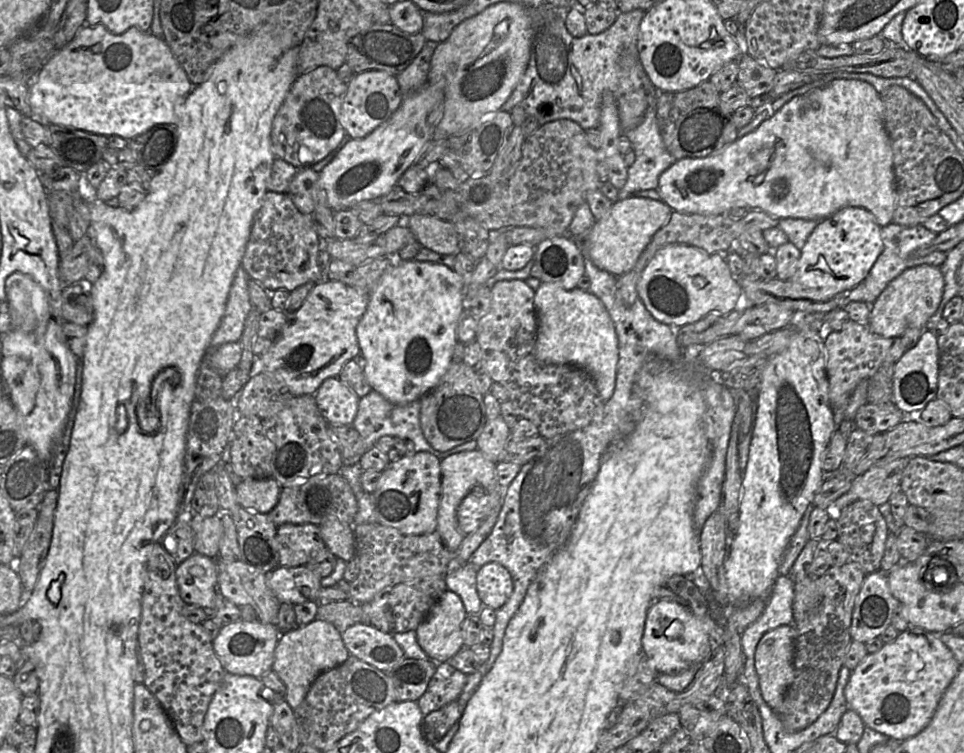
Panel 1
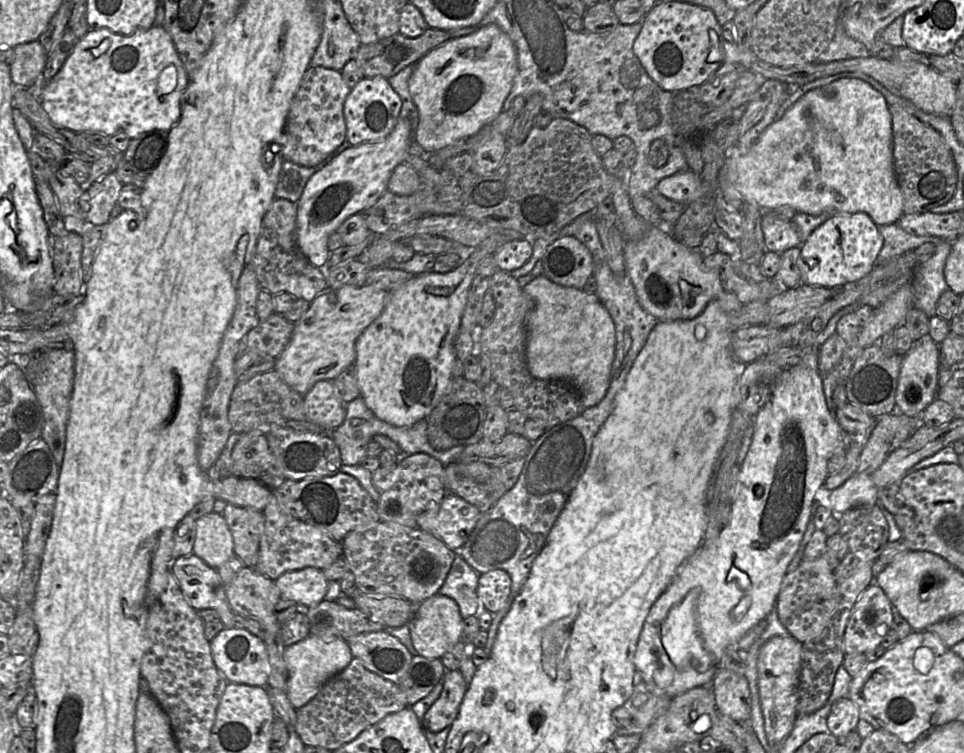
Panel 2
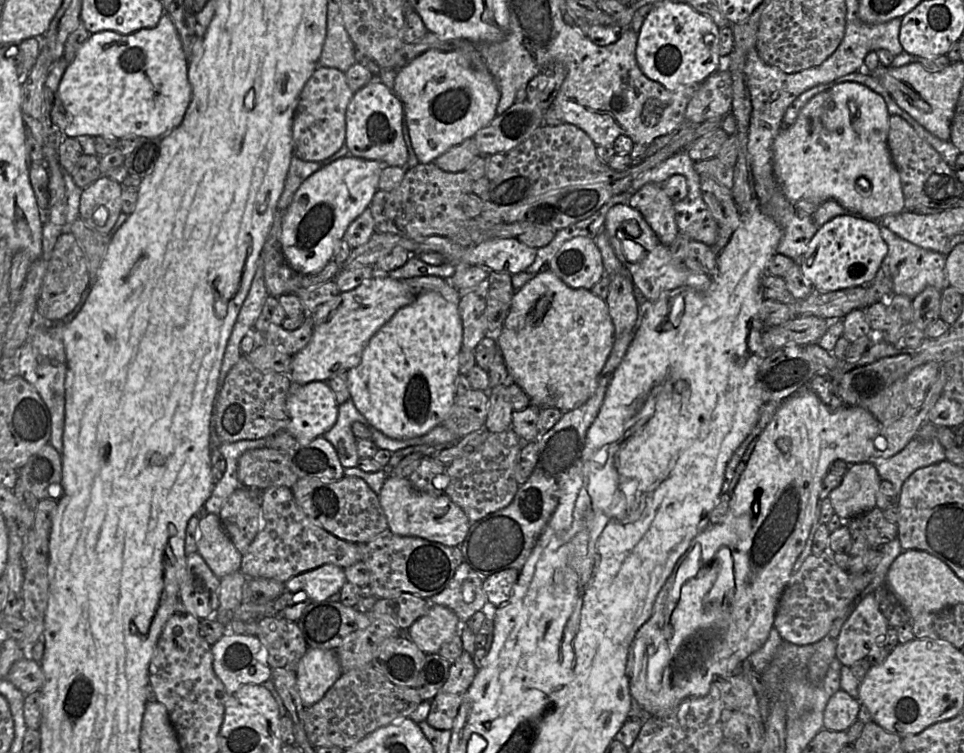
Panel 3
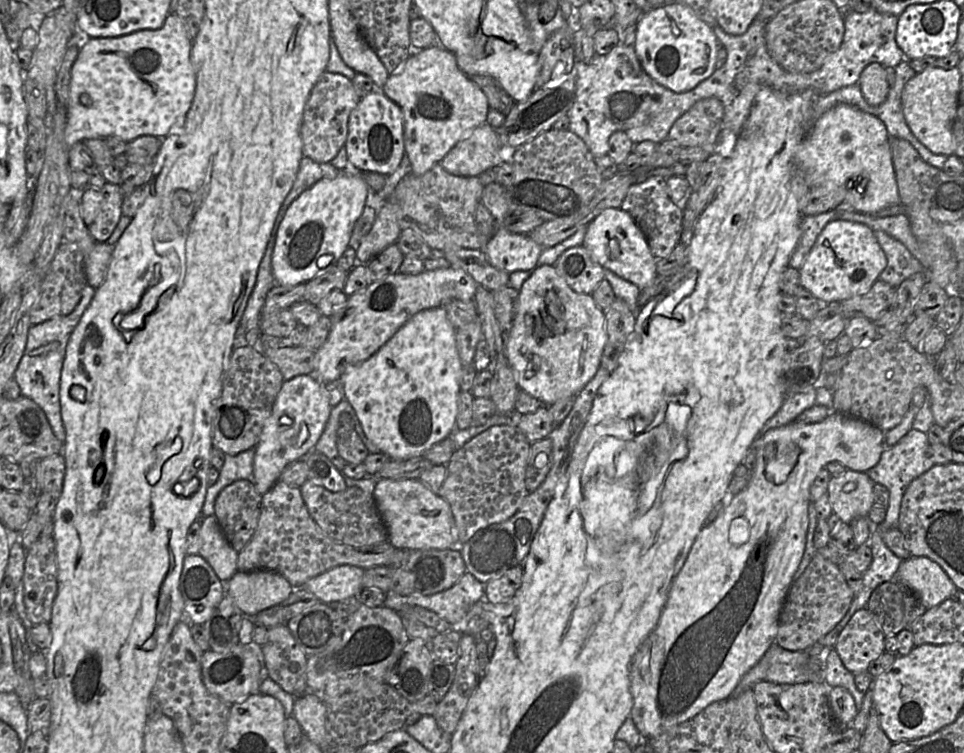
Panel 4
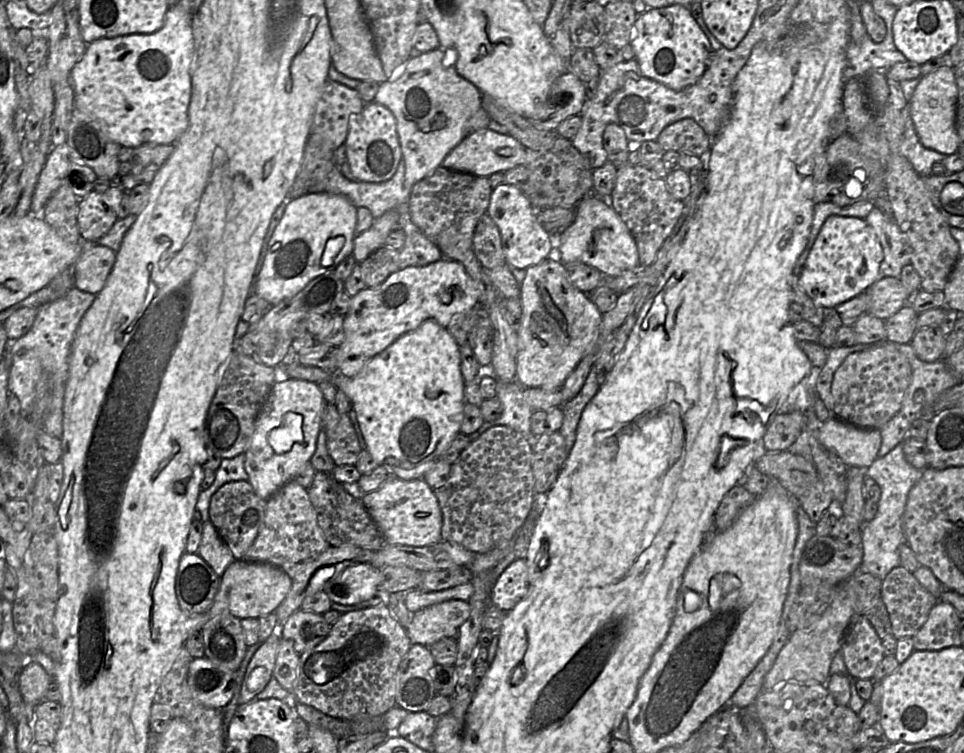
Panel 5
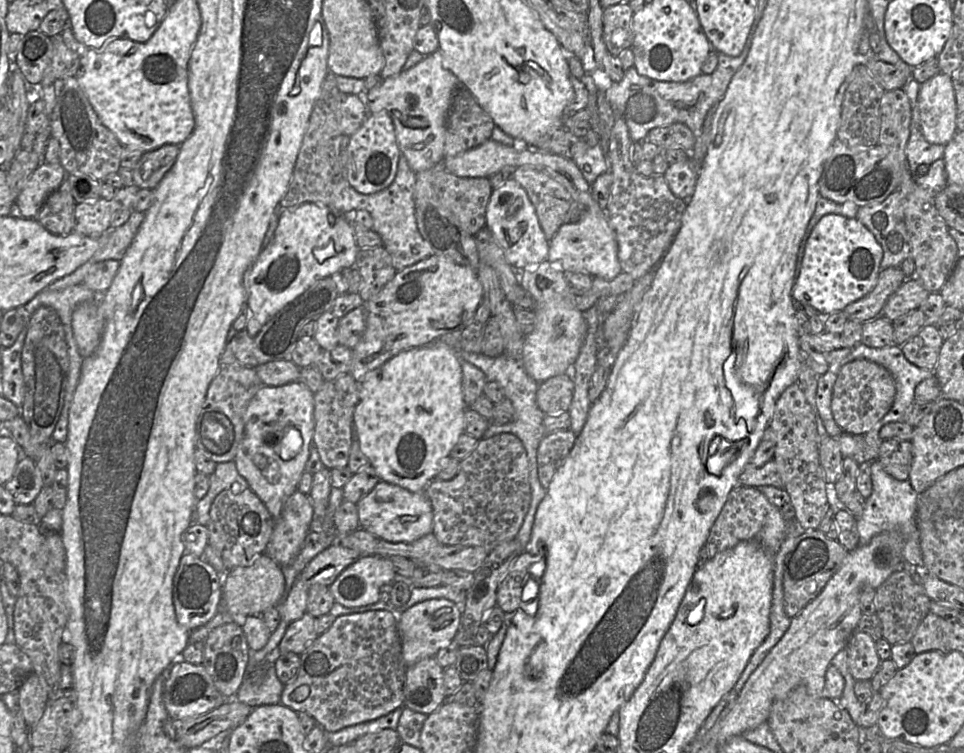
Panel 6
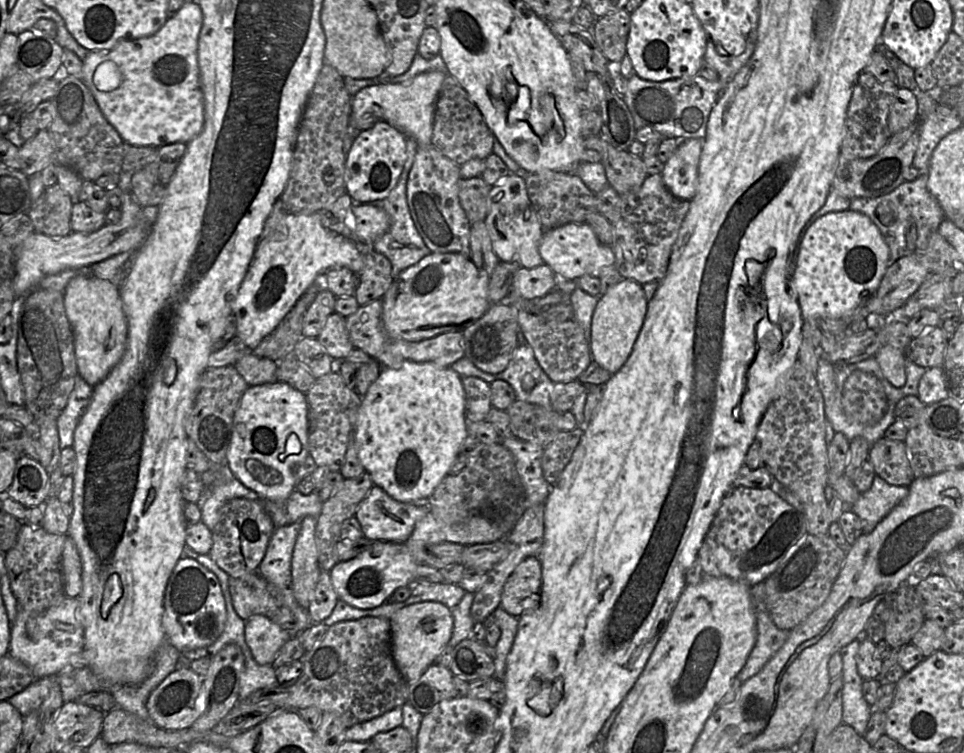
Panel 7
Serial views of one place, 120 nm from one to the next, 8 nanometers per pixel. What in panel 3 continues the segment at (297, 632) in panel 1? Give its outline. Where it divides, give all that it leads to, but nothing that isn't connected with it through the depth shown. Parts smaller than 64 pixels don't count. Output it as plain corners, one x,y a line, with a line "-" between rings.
308,648
296,670
297,687
304,707
321,700
342,673
336,650

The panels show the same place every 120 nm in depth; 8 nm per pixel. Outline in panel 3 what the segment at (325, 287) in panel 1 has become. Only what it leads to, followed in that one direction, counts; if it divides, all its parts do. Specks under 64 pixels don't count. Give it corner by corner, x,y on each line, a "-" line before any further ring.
377,273
372,279
316,308
311,314
313,334
309,343
292,356
289,377
297,384
325,381
356,367
371,337
416,296
400,279

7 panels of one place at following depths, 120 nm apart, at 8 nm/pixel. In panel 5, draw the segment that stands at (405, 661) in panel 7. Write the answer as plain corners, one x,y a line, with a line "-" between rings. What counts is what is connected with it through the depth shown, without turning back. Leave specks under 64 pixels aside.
448,600
416,611
410,624
405,627
412,644
430,647
442,638
456,638
460,626
470,615
470,604
463,600

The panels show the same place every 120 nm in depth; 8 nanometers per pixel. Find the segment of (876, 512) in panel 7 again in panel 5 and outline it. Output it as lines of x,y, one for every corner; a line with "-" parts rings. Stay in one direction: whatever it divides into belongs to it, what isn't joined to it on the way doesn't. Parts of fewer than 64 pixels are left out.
899,443
883,457
878,457
866,469
865,476
874,479
881,489
878,510
873,520
862,525
863,560
859,569
883,580
895,567
901,566
899,546
906,543
902,527
903,514
911,488
921,479
924,469
917,469
905,458
903,444

